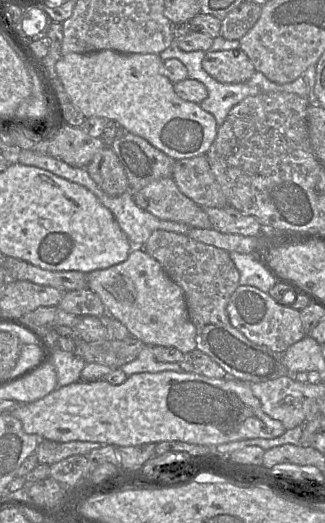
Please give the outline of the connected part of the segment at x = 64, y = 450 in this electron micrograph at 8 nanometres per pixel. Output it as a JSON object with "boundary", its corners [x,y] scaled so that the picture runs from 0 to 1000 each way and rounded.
{"boundary":[[[135,839],[111,857],[105,868],[111,870],[120,887],[166,887],[178,881],[188,881],[191,878],[200,878],[222,870],[268,870],[289,859],[305,859],[317,851],[335,851],[335,849],[311,849],[305,845],[271,845],[271,843],[215,843],[215,845],[175,845],[163,841],[142,841]]]}

